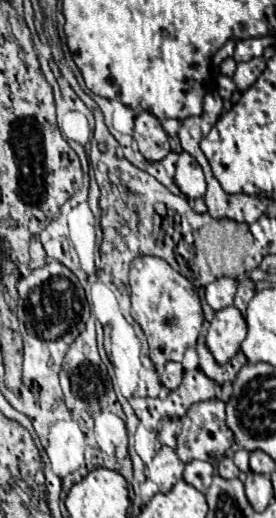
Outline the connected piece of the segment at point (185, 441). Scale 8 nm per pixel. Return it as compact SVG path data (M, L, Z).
M210 399L210 401L202 401L196 403L188 409L186 417L182 419L182 427L180 427L180 435L178 435L178 447L176 447L176 455L180 457L182 463L190 463L194 459L200 461L208 461L208 463L218 463L220 457L224 457L226 449L230 447L230 439L232 433L226 427L226 415L224 415L224 403L218 399Z

